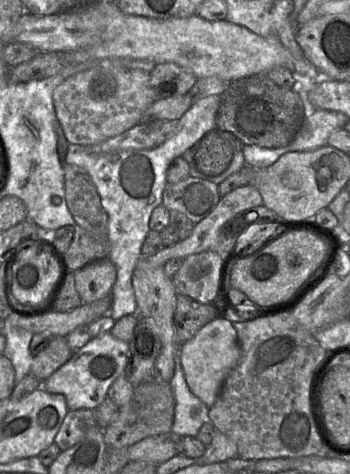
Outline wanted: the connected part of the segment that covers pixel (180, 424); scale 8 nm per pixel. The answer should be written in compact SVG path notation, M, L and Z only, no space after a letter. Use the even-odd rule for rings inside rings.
M179 349L178 354L175 355L175 372L173 378L169 382L169 386L171 387L175 399L172 432L179 436L196 437L202 425L211 422L209 418L209 408L189 389L180 362Z

